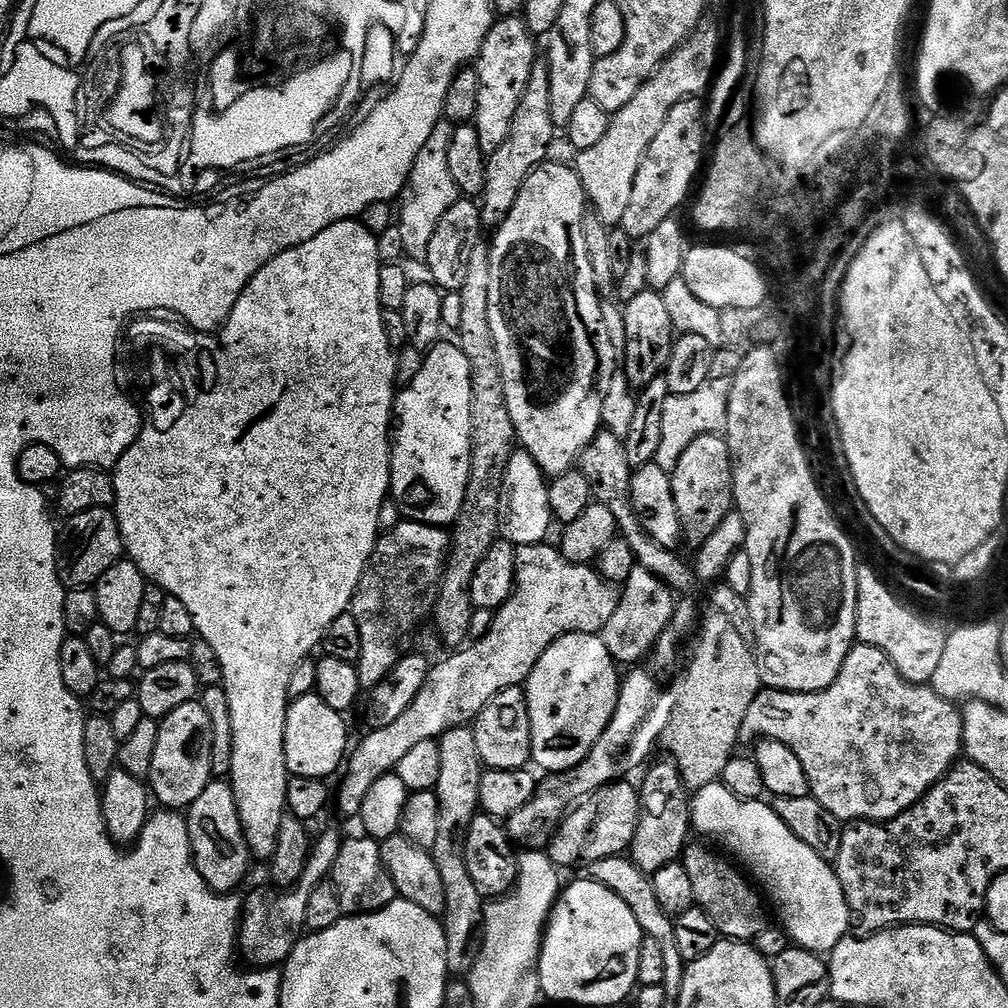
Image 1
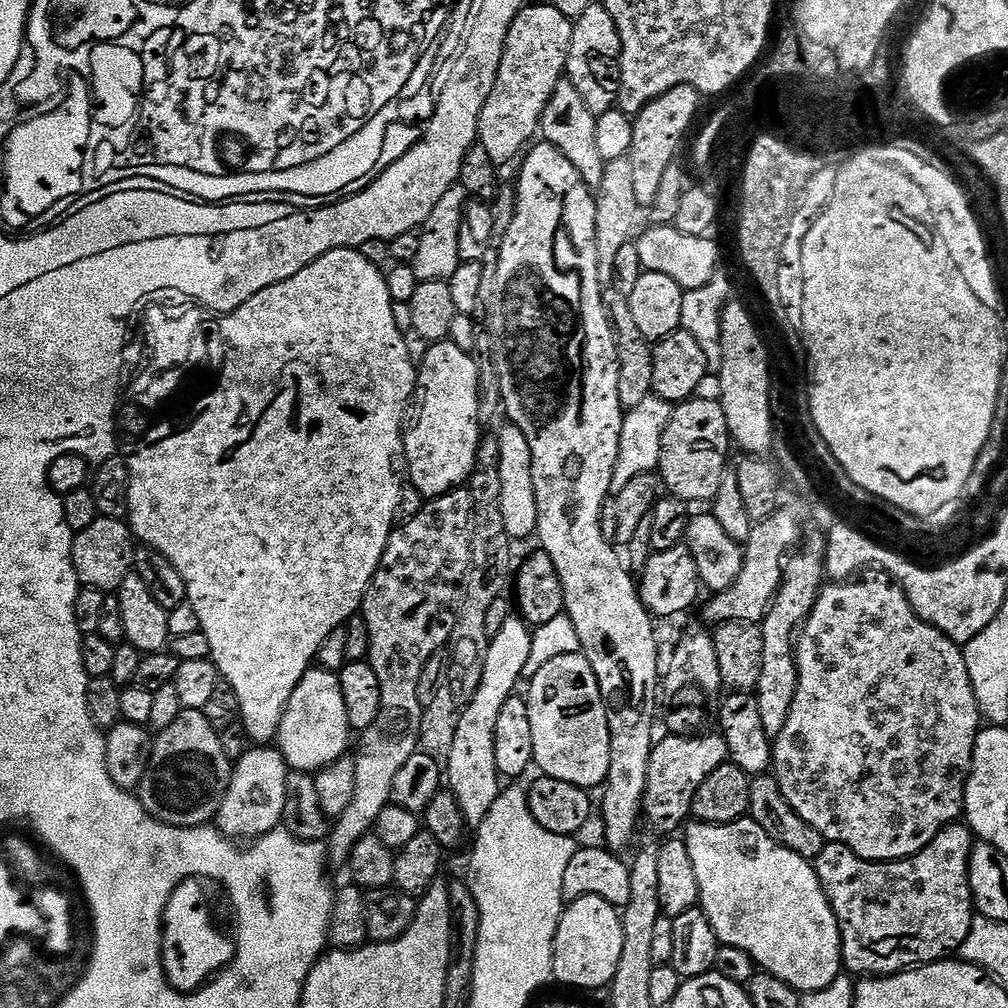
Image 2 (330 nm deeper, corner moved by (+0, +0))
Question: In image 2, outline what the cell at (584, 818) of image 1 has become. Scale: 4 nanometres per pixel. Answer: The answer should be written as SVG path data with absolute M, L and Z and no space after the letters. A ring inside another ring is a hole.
M664 734L652 746L650 754L650 774L644 791L643 815L664 834L676 834L689 823L692 816L694 794L698 786L718 770L718 766L729 763L728 747L719 734L699 736L674 736ZM713 735L713 736L712 736ZM681 827L681 828L680 828ZM680 828L680 829L679 829ZM678 831L678 832L676 832Z

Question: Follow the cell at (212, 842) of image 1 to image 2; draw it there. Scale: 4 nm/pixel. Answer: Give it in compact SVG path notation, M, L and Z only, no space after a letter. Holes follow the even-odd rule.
M249 747L247 754L241 760L235 761L232 777L228 779L228 789L214 821L215 827L236 842L255 842L266 833L281 827L286 806L286 778L289 771L288 763L284 761L284 755L280 753L279 747Z

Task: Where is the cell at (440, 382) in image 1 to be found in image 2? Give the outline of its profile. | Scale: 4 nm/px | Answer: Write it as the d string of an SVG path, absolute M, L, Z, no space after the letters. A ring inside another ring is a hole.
M436 342L429 347L424 361L418 365L416 394L410 405L410 419L404 429L403 463L408 463L407 479L424 498L444 496L467 485L476 465L478 446L482 439L480 418L480 370L469 353L458 350L451 342Z

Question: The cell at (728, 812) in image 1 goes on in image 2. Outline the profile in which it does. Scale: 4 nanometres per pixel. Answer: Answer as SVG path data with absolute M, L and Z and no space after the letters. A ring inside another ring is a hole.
M750 818L729 824L692 822L687 825L682 839L690 850L694 874L698 877L699 907L703 908L706 918L710 918L710 926L714 926L721 945L746 950L757 969L782 978L782 982L801 994L822 990L842 975L840 927L818 882L816 869L809 861L783 848Z

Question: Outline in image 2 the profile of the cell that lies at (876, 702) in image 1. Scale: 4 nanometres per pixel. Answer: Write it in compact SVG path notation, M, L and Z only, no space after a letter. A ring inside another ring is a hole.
M877 571L875 574L864 574L859 578L853 578L847 582L832 582L821 588L820 597L816 599L814 610L808 615L803 628L798 633L798 639L794 644L794 651L796 654L796 669L798 670L798 686L794 694L794 706L790 706L790 714L786 718L786 726L782 726L782 734L774 737L774 747L772 750L772 768L774 769L778 786L786 798L786 802L790 802L790 806L794 806L798 818L802 818L802 822L810 822L810 826L814 826L814 830L818 830L818 834L822 834L827 843L846 846L850 850L854 850L854 854L858 854L858 858L887 862L890 860L905 860L911 856L916 856L926 846L930 846L930 842L934 842L936 835L946 825L957 823L964 811L964 791L966 790L968 775L972 769L974 742L982 727L982 717L978 710L978 702L974 698L974 686L970 686L970 674L966 670L966 658L964 657L963 647L955 644L950 638L946 638L946 634L942 634L934 626L930 626L912 609L904 593L904 588L898 580L892 579L887 572Z

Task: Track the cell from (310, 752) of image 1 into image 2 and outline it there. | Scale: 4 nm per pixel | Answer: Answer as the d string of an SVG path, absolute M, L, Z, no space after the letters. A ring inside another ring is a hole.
M313 666L298 682L284 711L278 733L278 747L289 769L317 773L349 751L350 729L346 718L346 701L342 699L340 677L335 672Z

